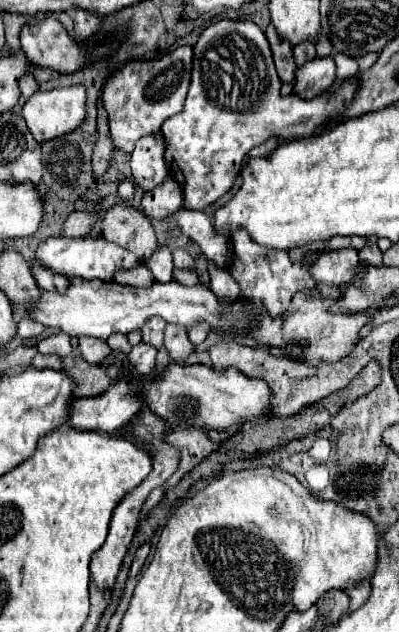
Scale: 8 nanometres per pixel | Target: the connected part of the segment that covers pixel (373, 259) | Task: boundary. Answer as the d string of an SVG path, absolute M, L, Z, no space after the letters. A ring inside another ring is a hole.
M368 242L364 248L358 250L358 254L360 254L360 264L370 264L370 266L382 264L382 252L376 246L376 242Z

